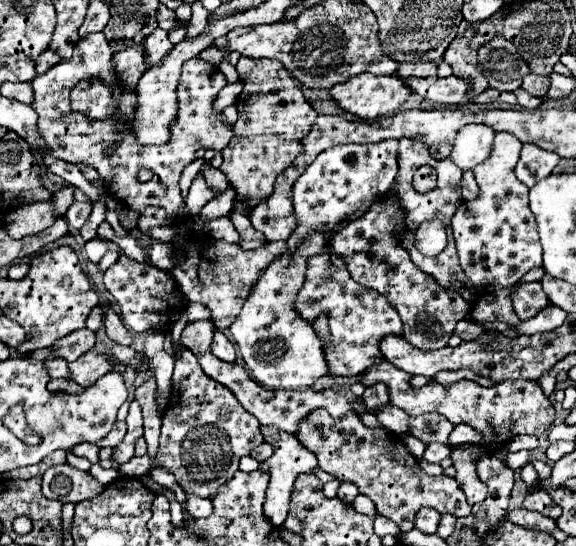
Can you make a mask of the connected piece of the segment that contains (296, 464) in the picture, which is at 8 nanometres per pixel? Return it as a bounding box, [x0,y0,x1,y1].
[261,428,319,526]

